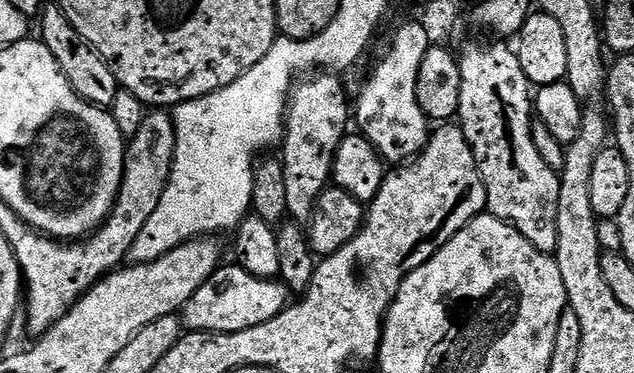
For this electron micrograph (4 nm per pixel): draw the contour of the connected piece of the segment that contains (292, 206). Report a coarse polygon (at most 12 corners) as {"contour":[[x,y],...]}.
{"contour":[[333,75],[289,96],[279,158],[287,209],[312,216],[351,127]]}

